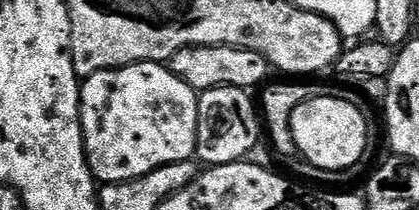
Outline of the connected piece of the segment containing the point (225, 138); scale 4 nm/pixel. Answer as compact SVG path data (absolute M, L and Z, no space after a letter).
M220 86L210 90L200 91L197 99L197 152L196 157L206 167L226 166L250 157L249 154L257 146L257 141L263 138L263 122L259 117L259 106L251 99L250 91L240 90L234 86Z

